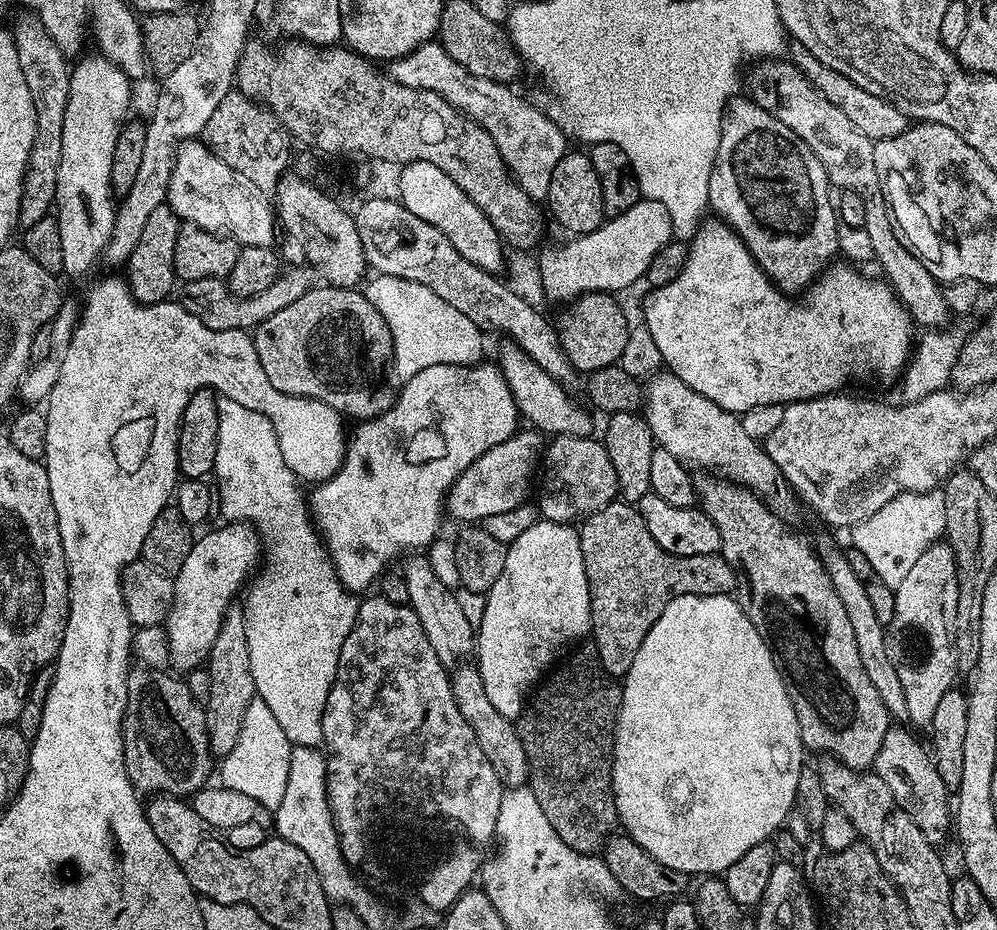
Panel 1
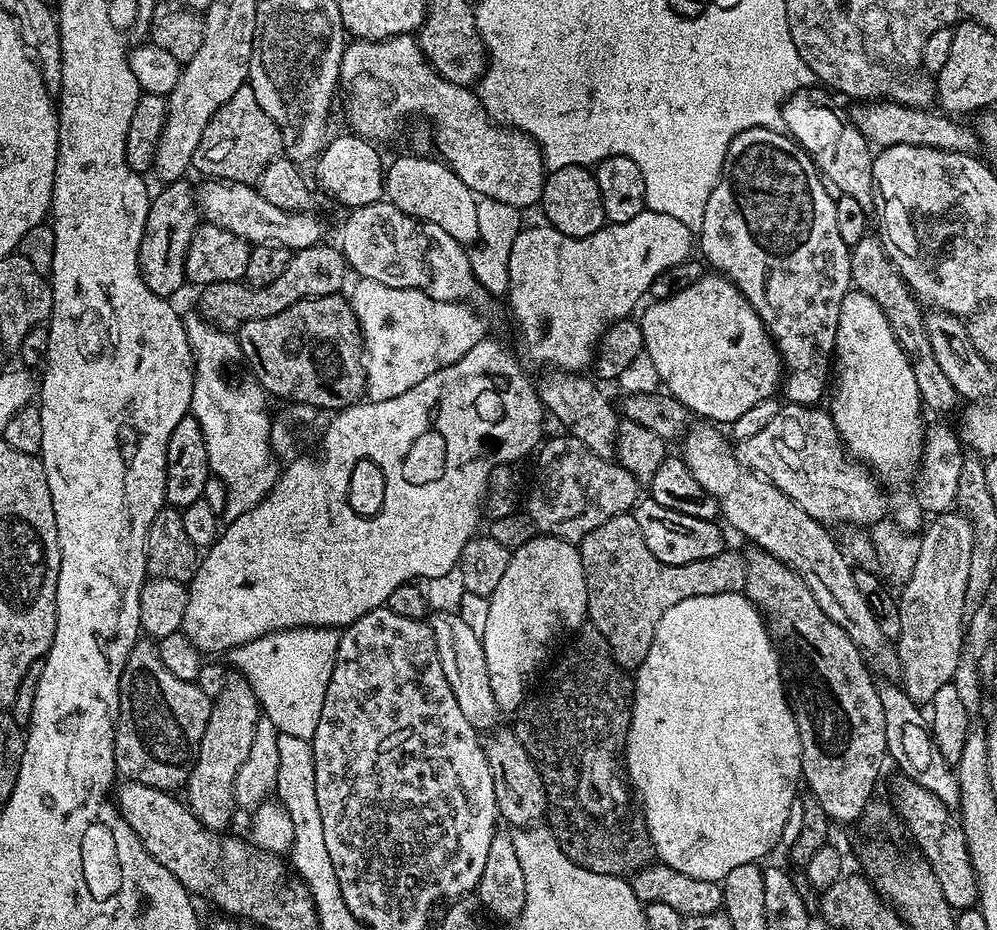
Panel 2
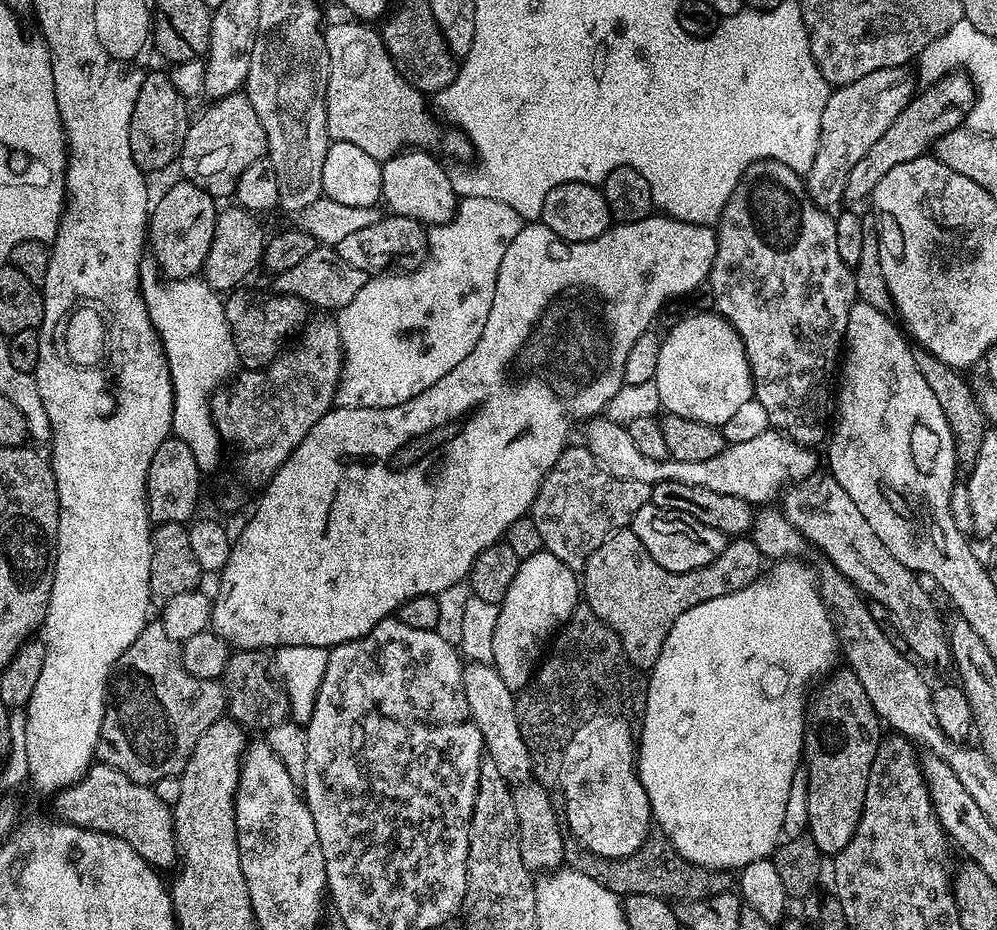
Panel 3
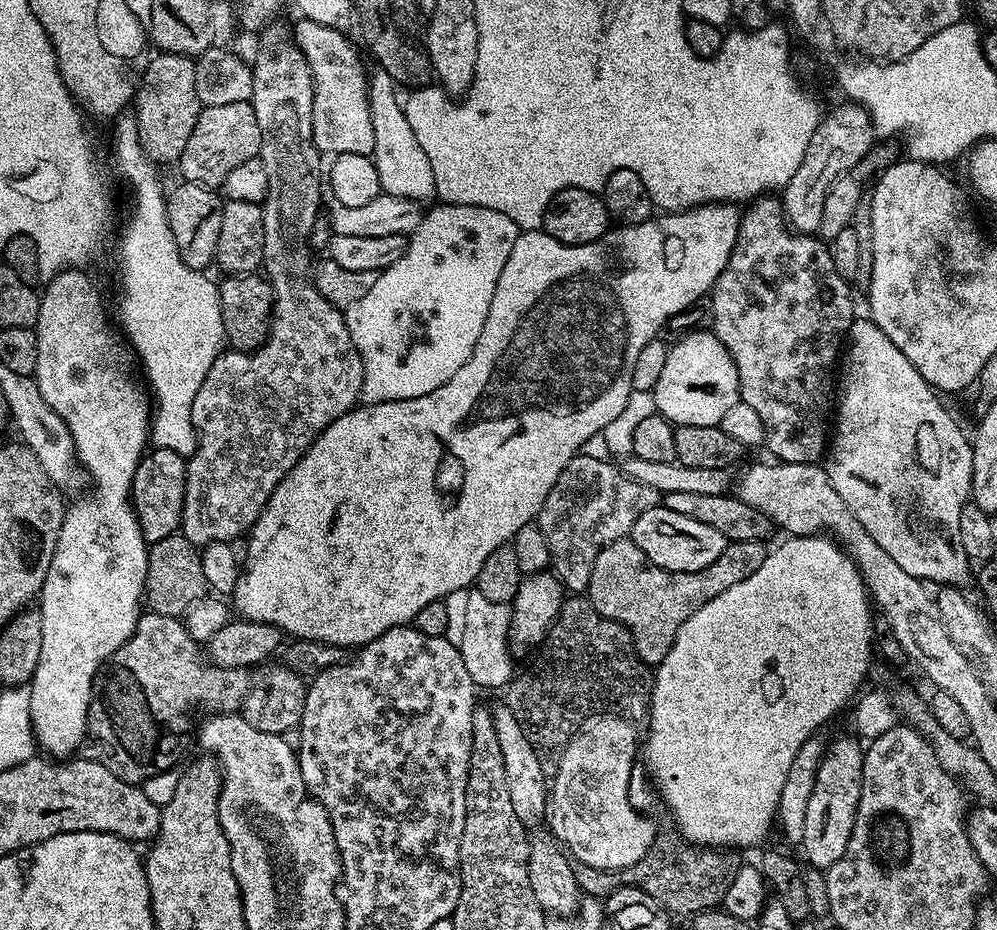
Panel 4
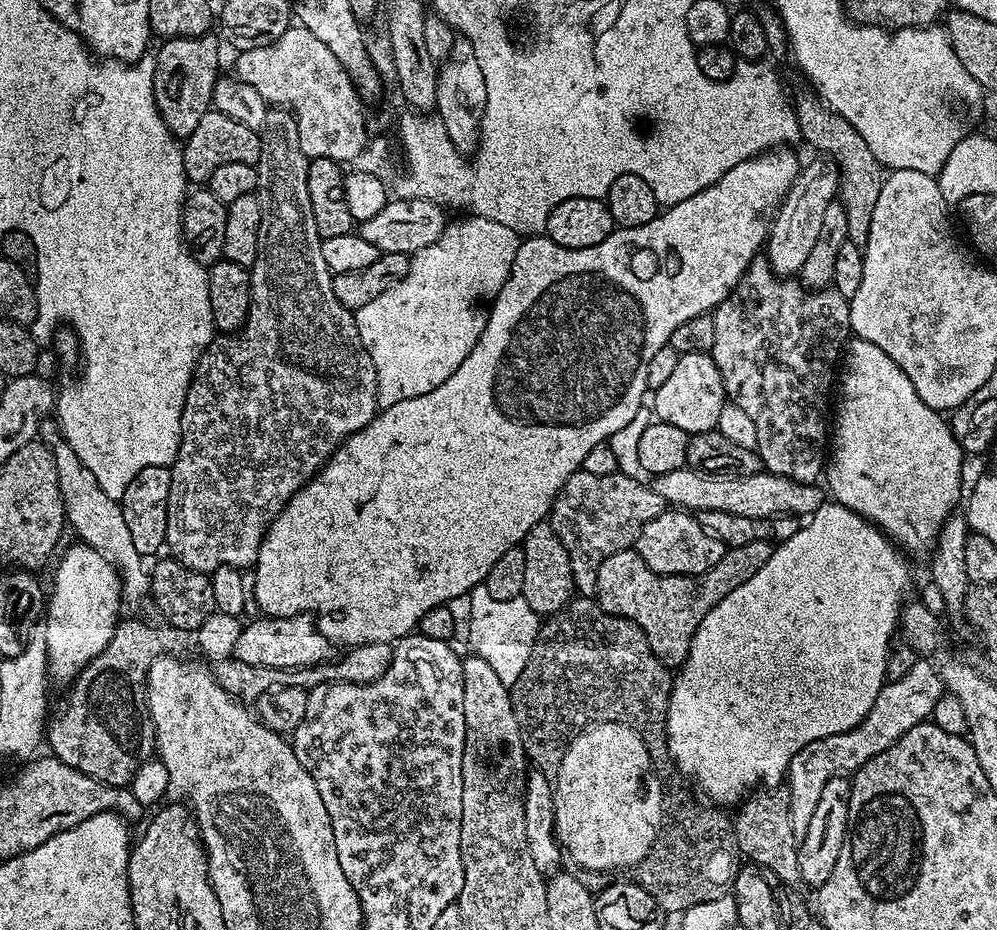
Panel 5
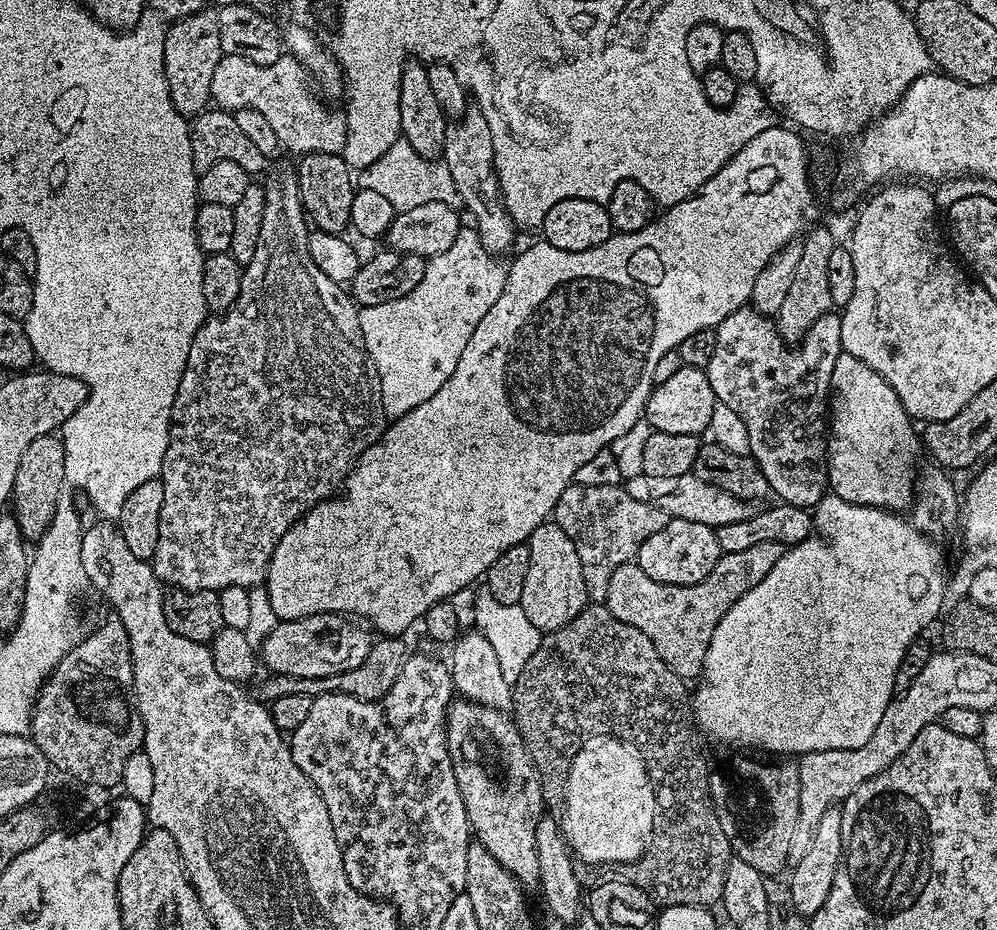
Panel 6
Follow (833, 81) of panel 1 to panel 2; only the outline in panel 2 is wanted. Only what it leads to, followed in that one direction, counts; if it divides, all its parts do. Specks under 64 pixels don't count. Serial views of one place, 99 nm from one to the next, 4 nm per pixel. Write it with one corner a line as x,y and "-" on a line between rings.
868,102
865,108
856,108
850,112
851,121
858,131
867,138
868,143
877,149
905,144
906,146
930,146
951,152
975,153
978,148
978,137
971,127
963,128
955,124
953,117
932,112
928,108
908,108
895,102

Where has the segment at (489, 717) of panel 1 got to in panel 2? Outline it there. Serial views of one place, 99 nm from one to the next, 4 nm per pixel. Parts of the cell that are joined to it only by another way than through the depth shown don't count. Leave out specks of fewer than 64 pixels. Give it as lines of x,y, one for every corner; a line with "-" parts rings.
497,731
483,737
486,762
490,766
490,774
494,778
494,794
496,795
496,811
513,824
513,829
523,830
539,825
545,819
548,810
548,799
542,778
530,758
526,754
526,746
518,742
515,731

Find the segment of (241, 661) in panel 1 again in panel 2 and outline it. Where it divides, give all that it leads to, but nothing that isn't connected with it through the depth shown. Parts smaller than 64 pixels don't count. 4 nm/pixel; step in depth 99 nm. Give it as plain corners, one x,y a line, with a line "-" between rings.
239,674
229,675
222,694
218,694
212,701
210,722
206,726
206,734
202,734
202,742
198,746
196,761
186,785
186,803
206,828
227,829
224,827
231,822
232,815
237,815
234,782
242,762
246,762
246,754
250,754
254,730
260,719
260,704
247,680

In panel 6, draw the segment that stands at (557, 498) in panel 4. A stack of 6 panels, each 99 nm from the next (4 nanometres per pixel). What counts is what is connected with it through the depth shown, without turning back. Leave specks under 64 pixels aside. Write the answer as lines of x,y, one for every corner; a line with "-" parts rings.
573,482
562,490
554,513
554,523
562,526
578,550
578,562
582,562
582,578
586,580
589,601
604,604
606,586
610,586
610,574
618,566
633,563
646,538
658,534
666,526
670,517
666,510
638,502
630,498
627,487
616,484
580,484

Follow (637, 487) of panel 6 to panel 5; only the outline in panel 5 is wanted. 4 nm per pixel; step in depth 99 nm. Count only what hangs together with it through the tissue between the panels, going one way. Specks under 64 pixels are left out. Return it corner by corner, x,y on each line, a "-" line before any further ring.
685,466
665,476
655,477
654,487
665,505
676,510
687,510
692,514
706,510
724,510
726,514
742,514
746,518
759,520
772,518
777,514
807,518
817,512
826,500
825,493
820,493
816,484
794,482
790,478
775,476
767,470
758,471
753,476
742,476
696,472
693,468

